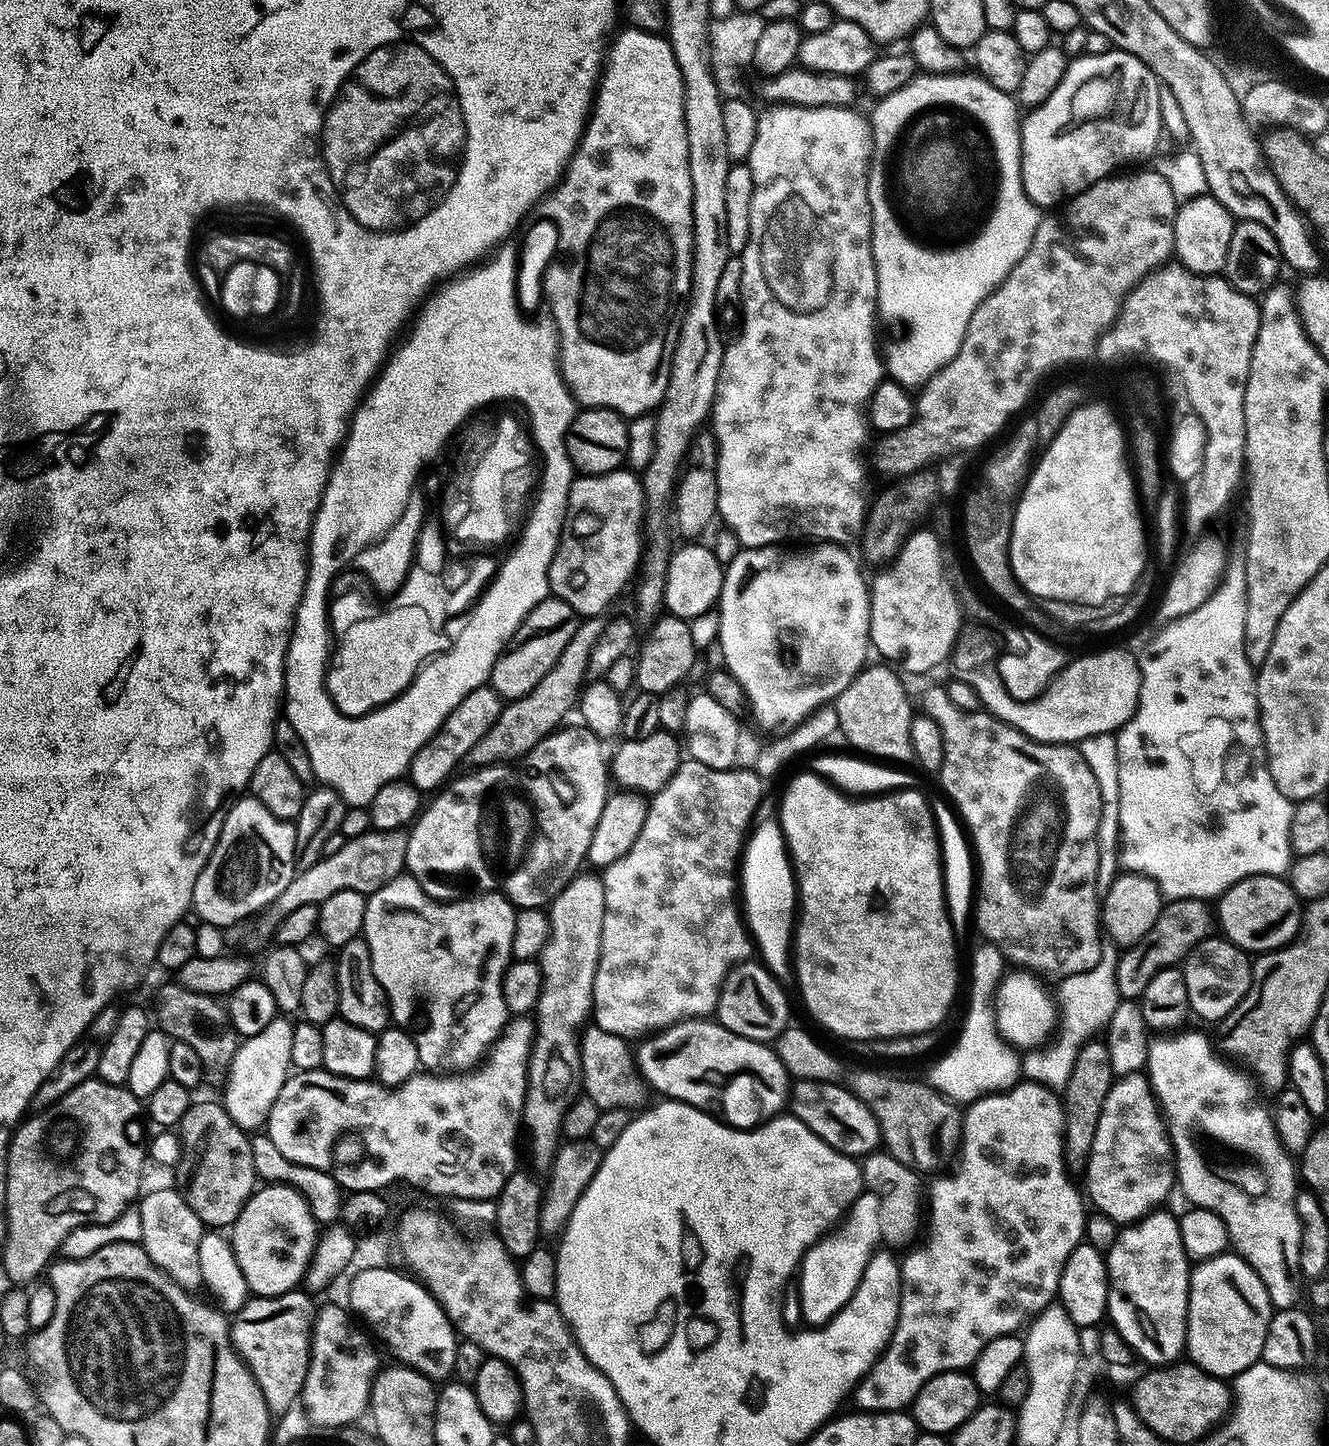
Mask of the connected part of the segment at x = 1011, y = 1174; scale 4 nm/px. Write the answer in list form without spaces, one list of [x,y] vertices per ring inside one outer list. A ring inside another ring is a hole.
[[[1018,1082],[1007,1092],[983,1096],[981,1100],[976,1100],[963,1109],[960,1138],[958,1149],[960,1169],[953,1176],[941,1175],[936,1178],[941,1178],[941,1180],[933,1182],[932,1193],[929,1196],[927,1193],[926,1196],[926,1236],[928,1232],[928,1241],[921,1248],[913,1247],[907,1253],[909,1256],[900,1260],[900,1313],[894,1334],[888,1345],[884,1347],[883,1354],[879,1356],[874,1362],[874,1366],[856,1386],[855,1407],[865,1412],[899,1412],[907,1409],[911,1405],[912,1399],[918,1394],[918,1390],[922,1390],[922,1386],[926,1386],[926,1382],[930,1382],[930,1378],[943,1372],[971,1369],[978,1354],[982,1354],[986,1342],[999,1336],[1011,1336],[1019,1333],[1025,1321],[1057,1299],[1062,1266],[1066,1262],[1066,1258],[1070,1258],[1073,1250],[1084,1240],[1086,1200],[1081,1189],[1079,1192],[1072,1185],[1073,1177],[1069,1174],[1064,1163],[1064,1106],[1061,1097],[1053,1089],[1045,1087],[1044,1084]]]

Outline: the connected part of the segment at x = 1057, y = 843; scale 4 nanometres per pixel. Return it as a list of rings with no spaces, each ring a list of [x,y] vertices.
[[[943,686],[937,688],[928,688],[920,696],[920,704],[923,715],[934,718],[934,722],[938,722],[938,730],[942,730],[942,742],[944,743],[944,757],[942,758],[942,766],[938,773],[940,784],[944,787],[943,795],[947,797],[953,809],[958,813],[959,819],[962,821],[963,827],[966,829],[967,835],[970,837],[971,847],[974,849],[974,860],[978,865],[978,887],[975,889],[974,895],[974,928],[984,935],[983,939],[995,946],[1000,953],[1003,954],[1005,961],[1012,960],[1017,969],[1027,970],[1032,974],[1039,974],[1041,977],[1056,976],[1055,978],[1063,978],[1066,976],[1073,976],[1079,972],[1090,970],[1100,960],[1100,949],[1102,947],[1102,925],[1100,922],[1100,905],[1102,903],[1101,897],[1096,896],[1096,875],[1102,871],[1100,862],[1100,855],[1098,854],[1098,842],[1096,841],[1096,831],[1100,825],[1100,795],[1098,794],[1098,782],[1094,782],[1094,774],[1090,774],[1090,766],[1086,766],[1086,758],[1082,758],[1079,747],[1071,744],[1043,744],[1037,740],[1032,740],[1026,734],[1022,734],[1014,726],[1004,724],[998,717],[991,716],[986,711],[967,712],[966,710],[958,710],[958,706],[954,706],[954,702],[950,702],[950,698],[946,695],[946,690]]]

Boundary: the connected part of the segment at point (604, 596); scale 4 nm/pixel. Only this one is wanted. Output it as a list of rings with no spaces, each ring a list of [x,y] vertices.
[[[617,470],[615,472],[607,472],[606,474],[598,474],[597,476],[577,475],[570,486],[570,498],[568,499],[568,509],[566,510],[566,518],[564,519],[564,529],[560,535],[560,541],[556,547],[554,558],[550,562],[550,570],[548,571],[548,587],[551,595],[557,600],[566,602],[576,611],[577,617],[587,618],[589,616],[603,617],[604,611],[615,602],[620,596],[620,591],[624,587],[633,583],[634,577],[637,575],[640,566],[640,554],[642,551],[642,529],[644,527],[644,485],[641,477],[632,470]]]

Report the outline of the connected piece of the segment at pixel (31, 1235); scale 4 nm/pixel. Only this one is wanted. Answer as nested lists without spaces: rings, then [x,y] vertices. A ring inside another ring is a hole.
[[[93,1078],[82,1082],[78,1086],[74,1086],[74,1090],[70,1090],[70,1094],[66,1094],[66,1098],[54,1102],[54,1106],[50,1106],[45,1112],[29,1115],[13,1131],[12,1141],[8,1144],[6,1202],[2,1206],[4,1220],[8,1223],[8,1233],[4,1236],[4,1257],[2,1257],[2,1263],[6,1268],[6,1273],[9,1274],[9,1278],[12,1279],[13,1285],[25,1286],[24,1284],[28,1283],[28,1285],[31,1285],[37,1279],[35,1276],[40,1271],[41,1275],[53,1263],[54,1257],[61,1251],[63,1240],[71,1231],[84,1225],[109,1224],[110,1222],[114,1222],[114,1218],[121,1216],[133,1201],[141,1195],[140,1179],[144,1176],[144,1160],[146,1162],[146,1136],[144,1138],[143,1123],[145,1124],[145,1121],[142,1119],[142,1100],[135,1097],[128,1087],[125,1087],[123,1084],[108,1084],[102,1079]]]

